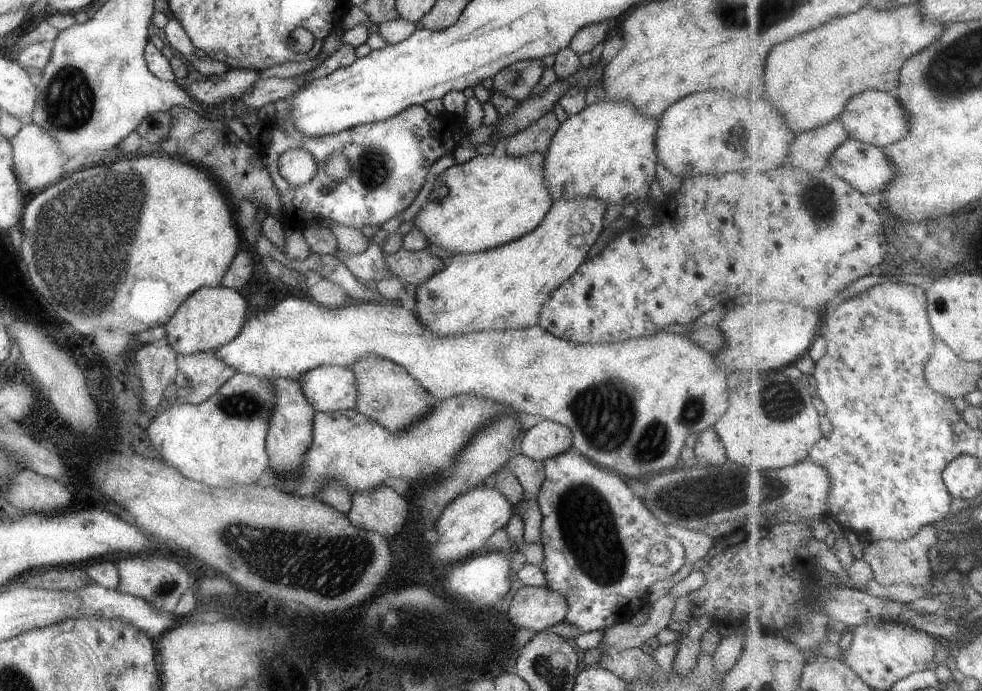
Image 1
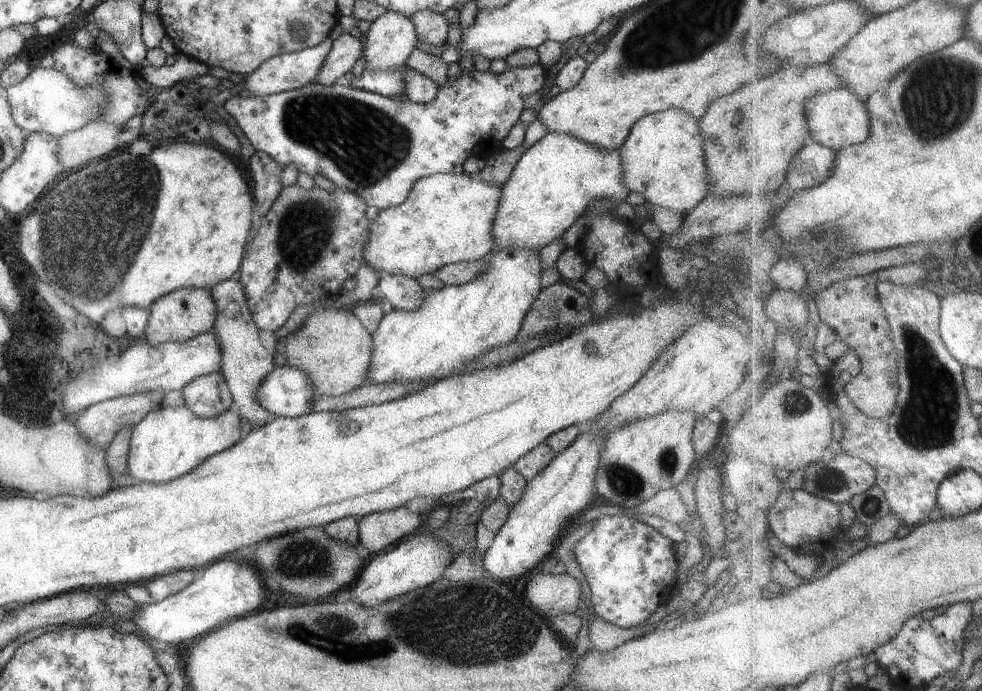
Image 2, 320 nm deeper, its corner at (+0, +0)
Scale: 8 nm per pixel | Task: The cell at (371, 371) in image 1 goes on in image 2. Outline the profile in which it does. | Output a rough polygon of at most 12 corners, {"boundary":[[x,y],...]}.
{"boundary":[[342,303],[281,342],[317,396],[361,386],[370,332]]}

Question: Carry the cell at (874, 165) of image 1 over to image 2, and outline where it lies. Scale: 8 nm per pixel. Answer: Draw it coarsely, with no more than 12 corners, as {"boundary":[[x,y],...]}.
{"boundary":[[809,142],[793,158],[786,180],[803,191],[825,182],[836,152]]}

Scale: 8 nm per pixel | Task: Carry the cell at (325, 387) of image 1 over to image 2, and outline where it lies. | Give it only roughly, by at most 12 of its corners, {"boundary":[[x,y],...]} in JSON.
{"boundary":[[271,369],[254,390],[274,417],[307,414],[314,396],[304,372]]}

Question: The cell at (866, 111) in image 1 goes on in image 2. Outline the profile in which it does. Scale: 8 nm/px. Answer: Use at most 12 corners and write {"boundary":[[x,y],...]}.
{"boundary":[[845,87],[806,100],[810,140],[834,151],[870,137],[865,101]]}

